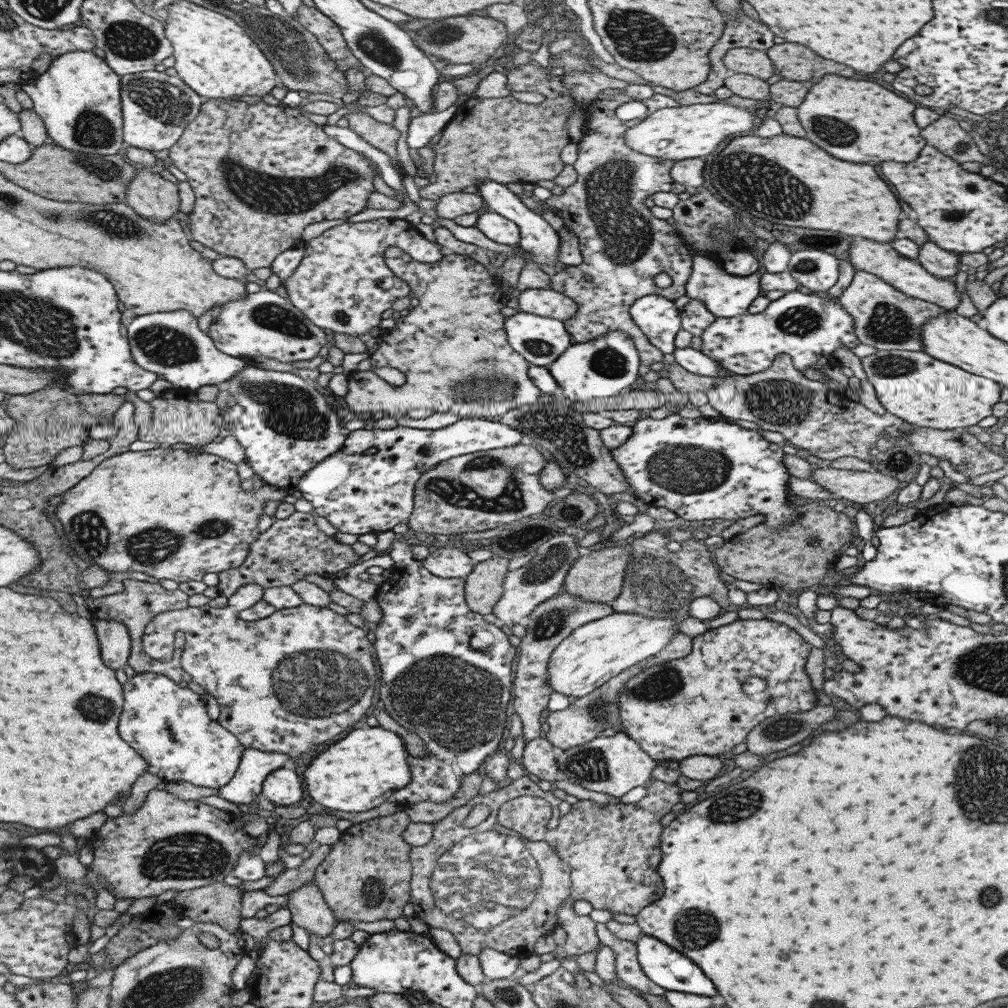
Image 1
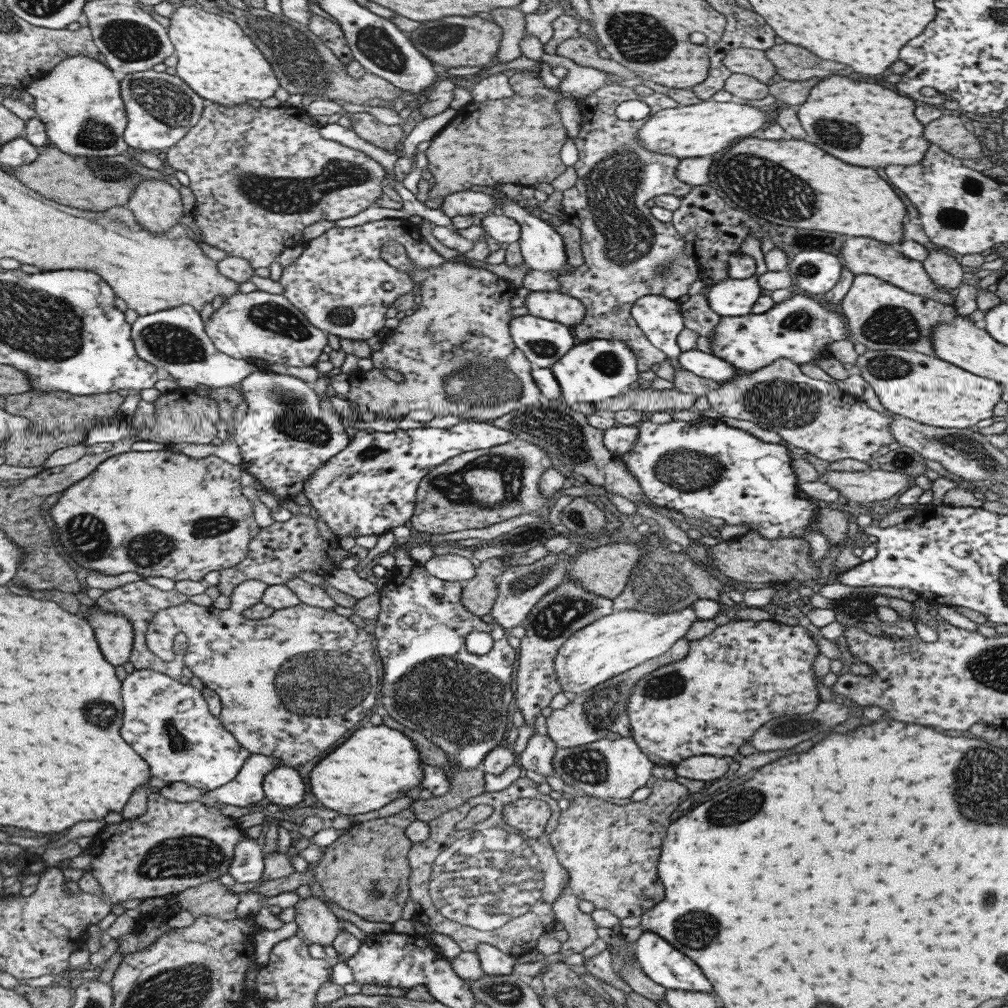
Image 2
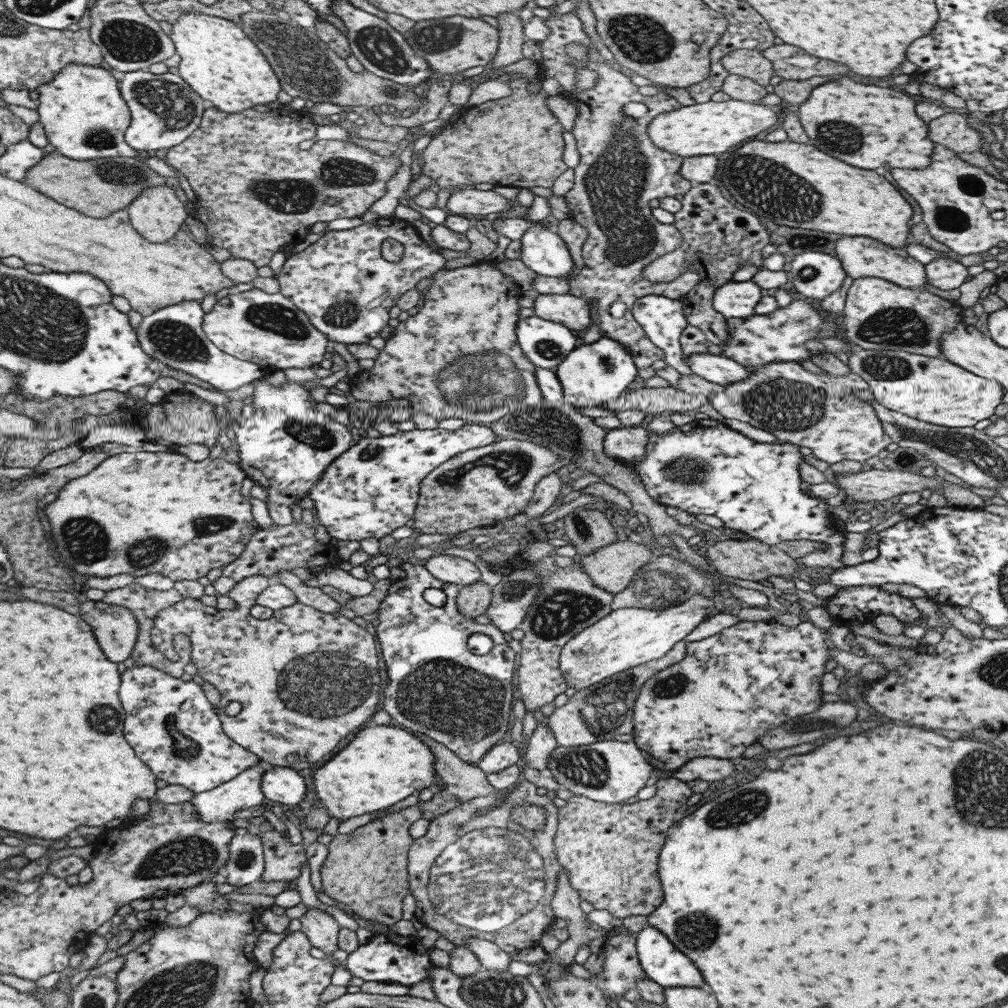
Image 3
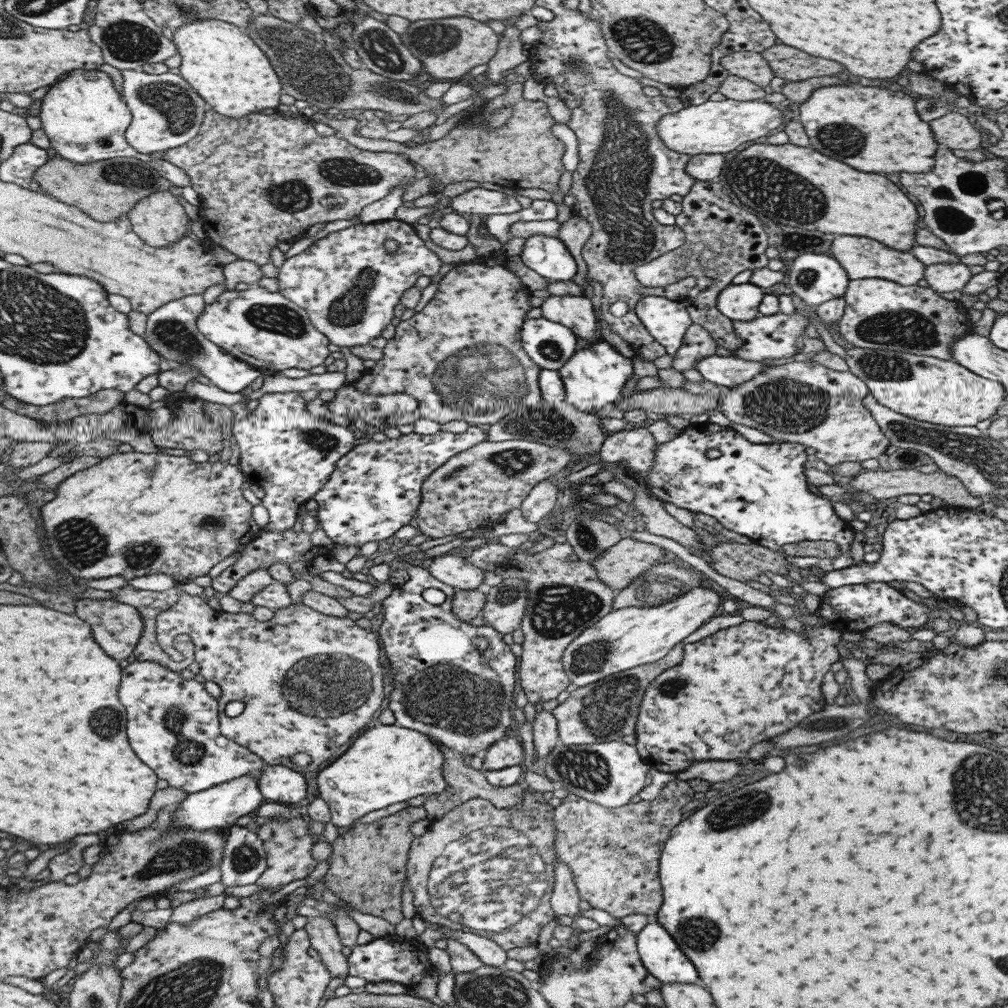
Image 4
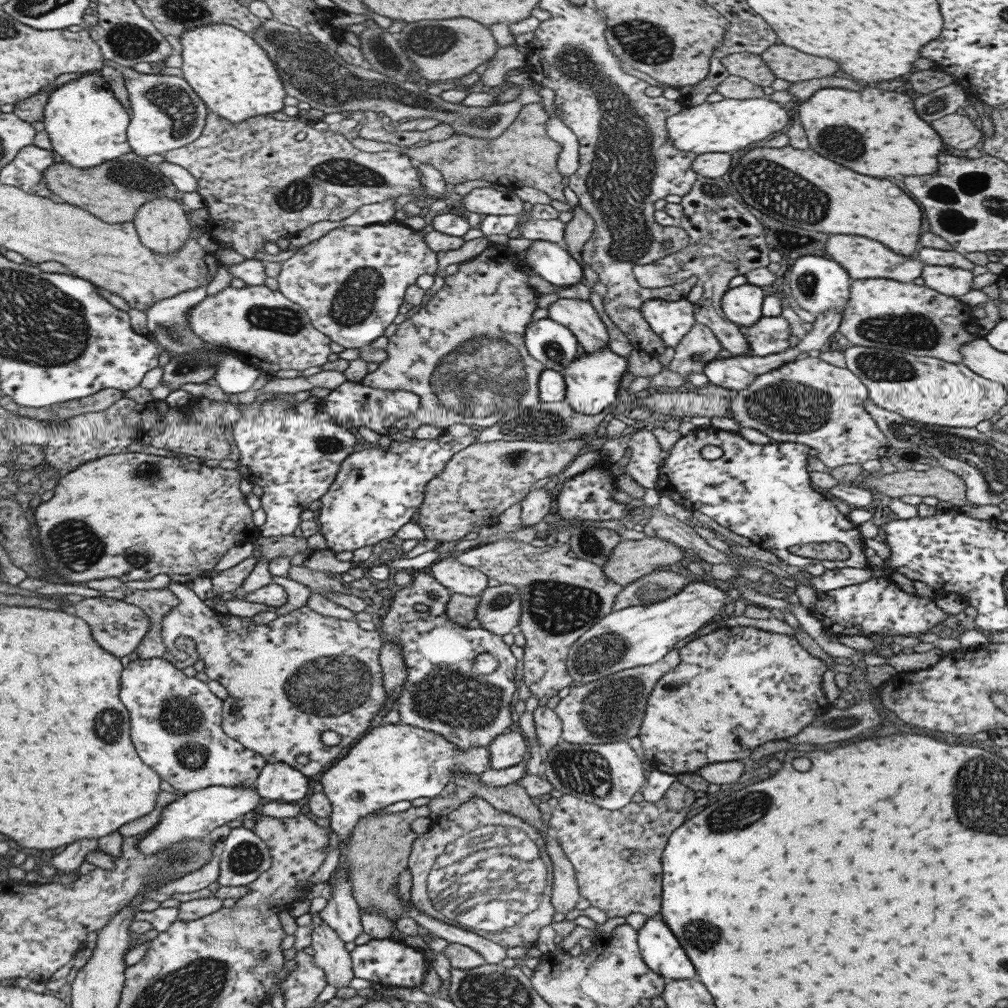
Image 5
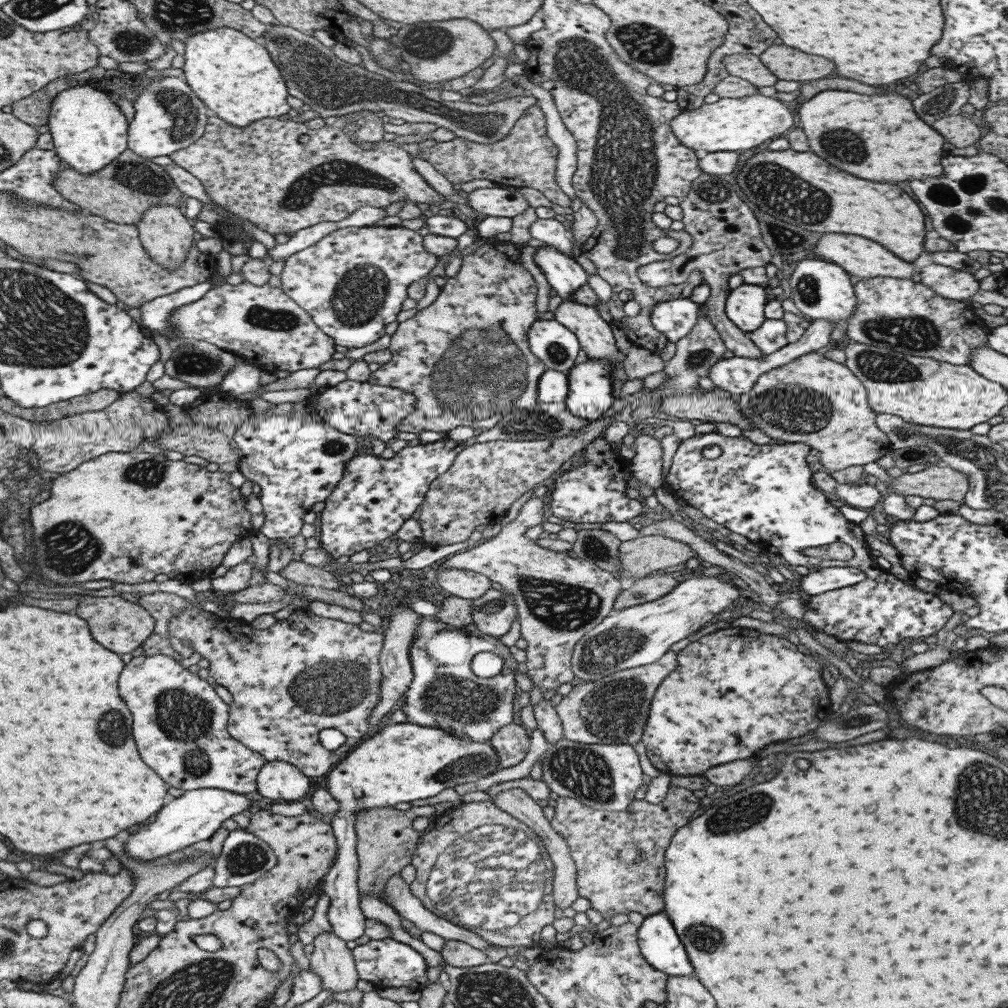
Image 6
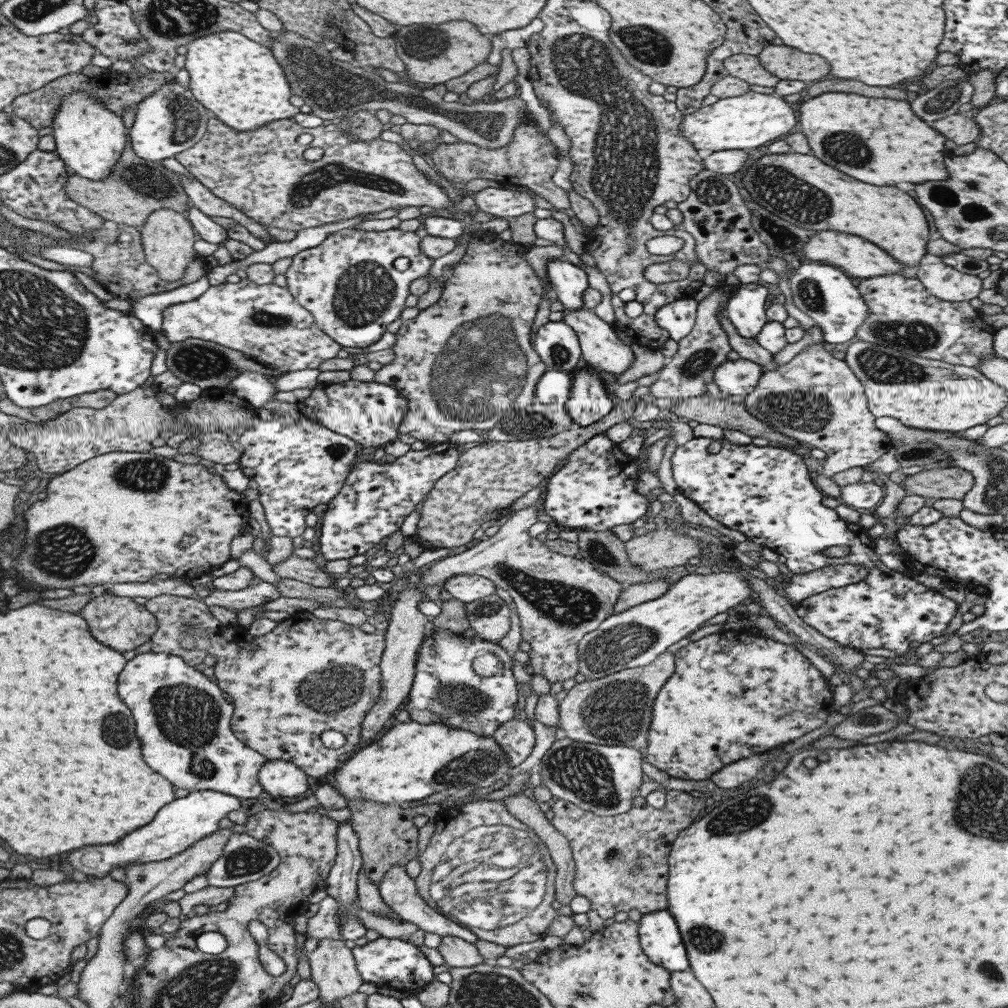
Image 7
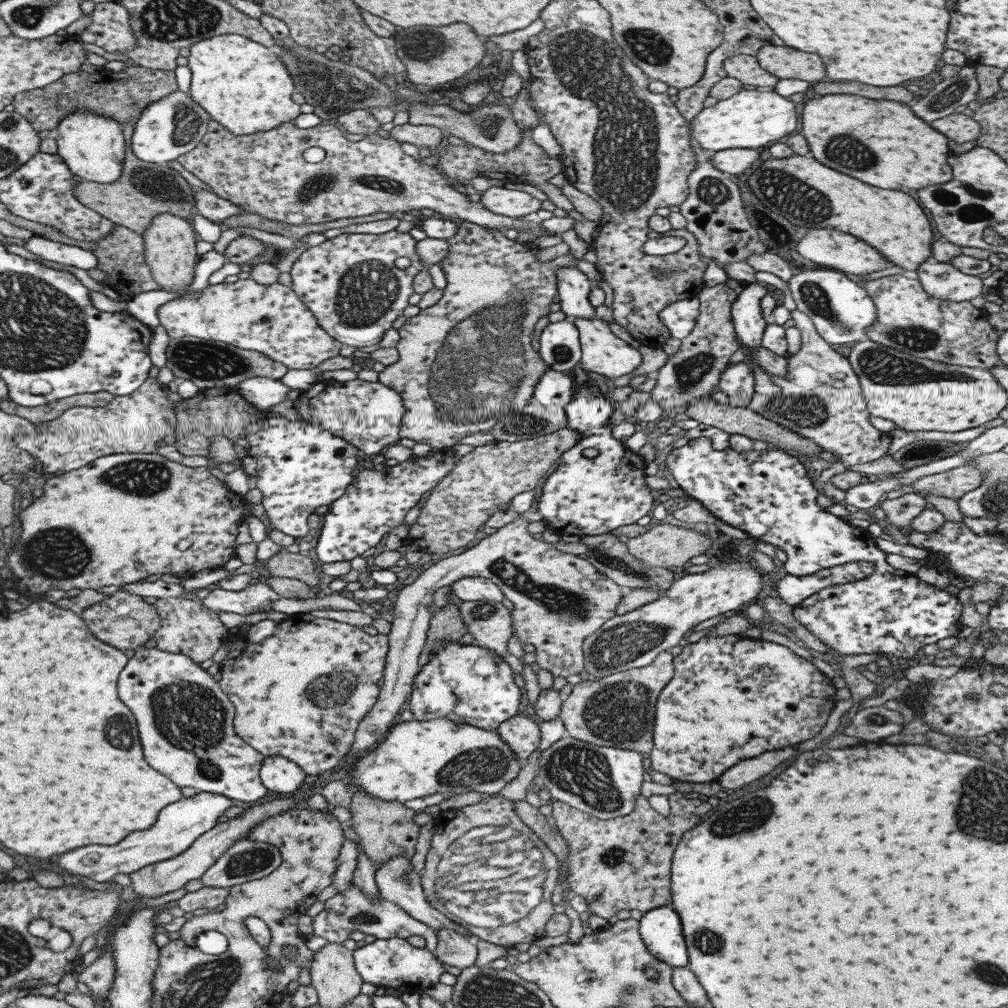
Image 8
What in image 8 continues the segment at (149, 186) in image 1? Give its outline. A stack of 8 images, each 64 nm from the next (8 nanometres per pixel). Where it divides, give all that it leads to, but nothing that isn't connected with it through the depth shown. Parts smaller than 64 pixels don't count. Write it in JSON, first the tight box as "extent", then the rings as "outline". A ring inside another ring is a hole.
{"extent":[143,213,196,293],"outline":[[[171,213],[156,214],[143,231],[144,261],[149,267],[152,279],[164,291],[182,293],[194,277],[196,254],[195,233],[189,220]]]}

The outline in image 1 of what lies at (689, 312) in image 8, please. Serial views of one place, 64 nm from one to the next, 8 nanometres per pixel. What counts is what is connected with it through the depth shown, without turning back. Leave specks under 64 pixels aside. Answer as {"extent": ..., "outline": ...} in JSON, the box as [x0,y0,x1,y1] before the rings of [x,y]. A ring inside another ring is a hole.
{"extent":[628,295,681,354],"outline":[[[659,295],[642,296],[631,303],[628,313],[649,344],[663,354],[673,354],[675,335],[681,330],[680,311],[673,301]]]}

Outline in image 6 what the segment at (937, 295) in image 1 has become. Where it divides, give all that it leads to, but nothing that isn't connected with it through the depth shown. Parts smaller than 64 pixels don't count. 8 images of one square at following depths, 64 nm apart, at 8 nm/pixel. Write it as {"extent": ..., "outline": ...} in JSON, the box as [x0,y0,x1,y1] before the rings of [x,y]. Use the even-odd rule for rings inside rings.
{"extent":[811,234,916,280],"outline":[[[823,234],[815,244],[811,257],[835,263],[843,268],[853,280],[873,277],[911,279],[916,272],[912,263],[900,259],[876,242],[871,242],[867,238],[855,238],[853,234]]]}

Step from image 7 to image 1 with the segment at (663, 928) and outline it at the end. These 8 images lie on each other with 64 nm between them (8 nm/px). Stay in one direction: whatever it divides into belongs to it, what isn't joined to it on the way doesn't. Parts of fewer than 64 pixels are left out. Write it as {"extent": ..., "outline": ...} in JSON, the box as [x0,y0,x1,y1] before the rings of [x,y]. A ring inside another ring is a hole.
{"extent":[635,935,715,996],"outline":[[[640,935],[635,944],[635,959],[643,974],[651,980],[653,984],[664,988],[665,991],[684,992],[685,994],[698,994],[699,996],[715,996],[715,986],[703,976],[703,972],[695,966],[689,958],[683,957],[683,954],[676,952],[671,947],[660,940]]]}

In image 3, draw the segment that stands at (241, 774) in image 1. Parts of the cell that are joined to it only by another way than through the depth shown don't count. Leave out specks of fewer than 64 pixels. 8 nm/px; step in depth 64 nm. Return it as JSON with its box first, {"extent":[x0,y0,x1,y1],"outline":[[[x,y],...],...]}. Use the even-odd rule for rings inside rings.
{"extent":[188,762,267,824],"outline":[[[267,762],[259,763],[242,770],[235,778],[205,792],[194,793],[188,801],[195,807],[199,822],[223,822],[231,824],[233,813],[264,804],[265,798],[260,789],[261,775]]]}

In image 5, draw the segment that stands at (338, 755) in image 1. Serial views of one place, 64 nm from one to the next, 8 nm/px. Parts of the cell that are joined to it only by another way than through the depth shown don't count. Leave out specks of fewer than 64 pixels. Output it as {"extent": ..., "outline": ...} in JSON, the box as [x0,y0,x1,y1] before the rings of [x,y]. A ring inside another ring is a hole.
{"extent":[319,724,490,846],"outline":[[[403,724],[377,725],[367,731],[357,746],[353,746],[347,756],[335,762],[328,770],[324,770],[319,778],[322,790],[331,805],[331,814],[328,816],[329,829],[336,834],[339,844],[347,846],[350,832],[361,816],[369,815],[401,800],[415,800],[415,798],[433,798],[437,796],[445,784],[452,782],[453,772],[459,770],[464,773],[480,775],[490,768],[490,758],[486,746],[474,746],[469,750],[461,750],[454,744],[447,742],[440,734]]]}

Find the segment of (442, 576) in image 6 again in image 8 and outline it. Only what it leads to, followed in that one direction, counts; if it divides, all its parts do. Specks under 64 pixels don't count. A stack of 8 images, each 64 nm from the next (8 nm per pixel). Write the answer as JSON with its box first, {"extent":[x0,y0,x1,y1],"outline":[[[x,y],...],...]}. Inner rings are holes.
{"extent":[449,577,502,602],"outline":[[[481,577],[460,578],[449,585],[450,592],[463,602],[480,600],[501,602],[502,592],[490,580]]]}

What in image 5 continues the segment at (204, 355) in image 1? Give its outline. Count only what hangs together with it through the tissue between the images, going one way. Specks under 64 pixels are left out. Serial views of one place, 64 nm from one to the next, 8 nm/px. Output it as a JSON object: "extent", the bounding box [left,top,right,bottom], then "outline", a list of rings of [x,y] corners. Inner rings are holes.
{"extent":[144,286,261,394],"outline":[[[200,286],[199,288],[194,288],[193,290],[184,290],[171,298],[164,298],[163,300],[158,300],[153,306],[150,306],[144,313],[146,316],[146,328],[147,328],[147,341],[157,343],[164,351],[170,355],[170,357],[191,357],[191,354],[201,353],[201,351],[213,351],[219,352],[215,347],[203,342],[201,338],[197,335],[191,334],[188,325],[188,312],[196,304],[199,304],[205,297],[205,286]],[[231,355],[217,360],[213,382],[226,394],[237,394],[249,390],[261,370],[251,367]]]}

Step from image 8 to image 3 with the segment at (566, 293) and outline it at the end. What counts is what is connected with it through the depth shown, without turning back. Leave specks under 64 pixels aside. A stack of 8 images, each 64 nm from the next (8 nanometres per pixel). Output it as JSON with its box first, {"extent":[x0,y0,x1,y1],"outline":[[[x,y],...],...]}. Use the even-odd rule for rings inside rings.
{"extent":[519,222,575,278],"outline":[[[539,222],[531,223],[519,239],[519,260],[537,275],[568,278],[575,267],[565,243]]]}

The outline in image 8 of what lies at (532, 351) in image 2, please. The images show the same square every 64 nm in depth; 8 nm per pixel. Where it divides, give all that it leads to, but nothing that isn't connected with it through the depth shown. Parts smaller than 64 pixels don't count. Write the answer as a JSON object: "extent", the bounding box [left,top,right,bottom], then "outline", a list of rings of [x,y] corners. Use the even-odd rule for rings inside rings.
{"extent":[539,320,580,373],"outline":[[[570,320],[548,323],[541,330],[539,357],[548,370],[559,373],[580,362],[579,334]]]}

